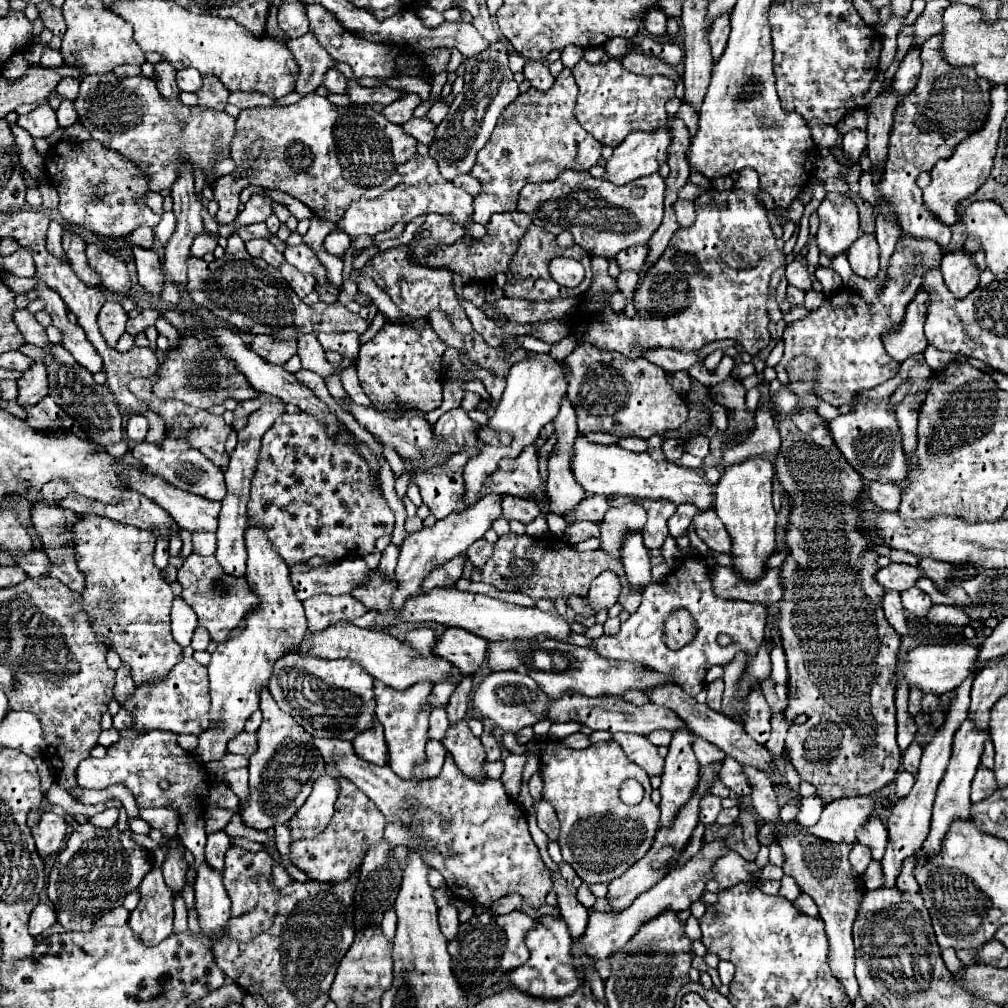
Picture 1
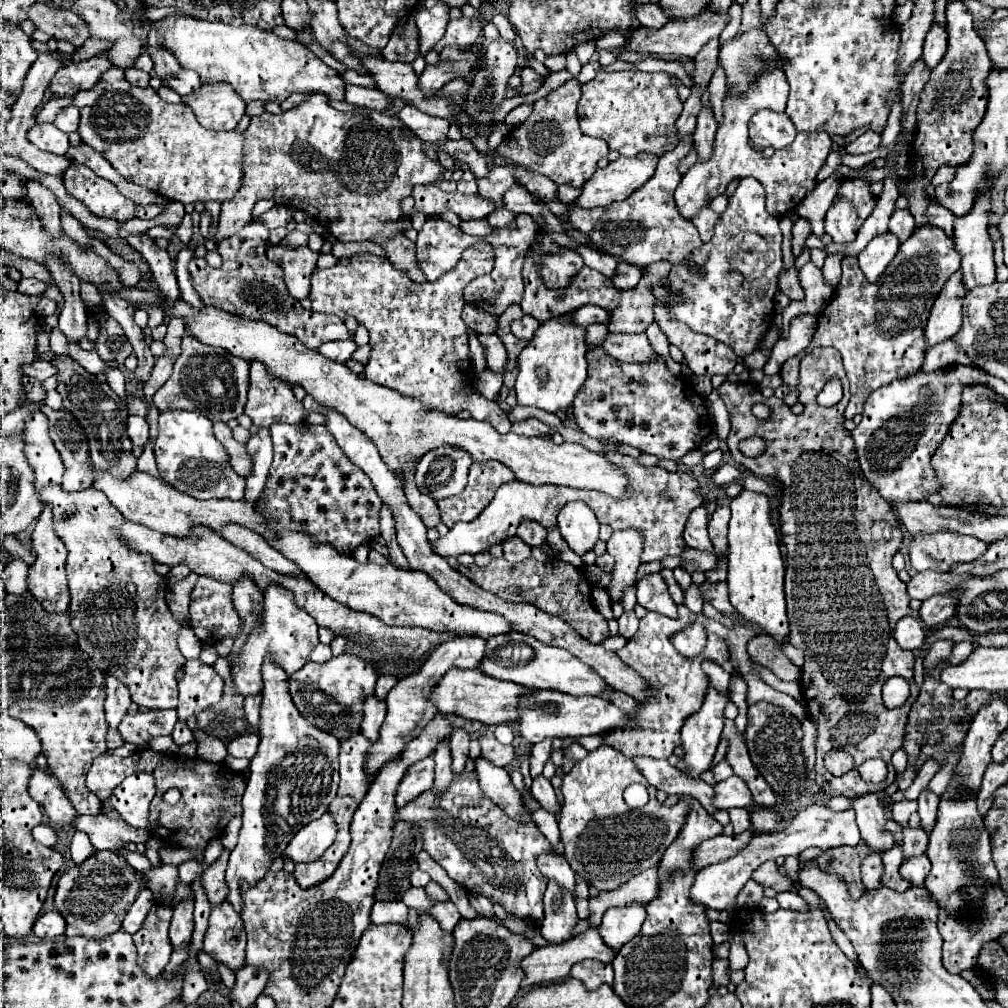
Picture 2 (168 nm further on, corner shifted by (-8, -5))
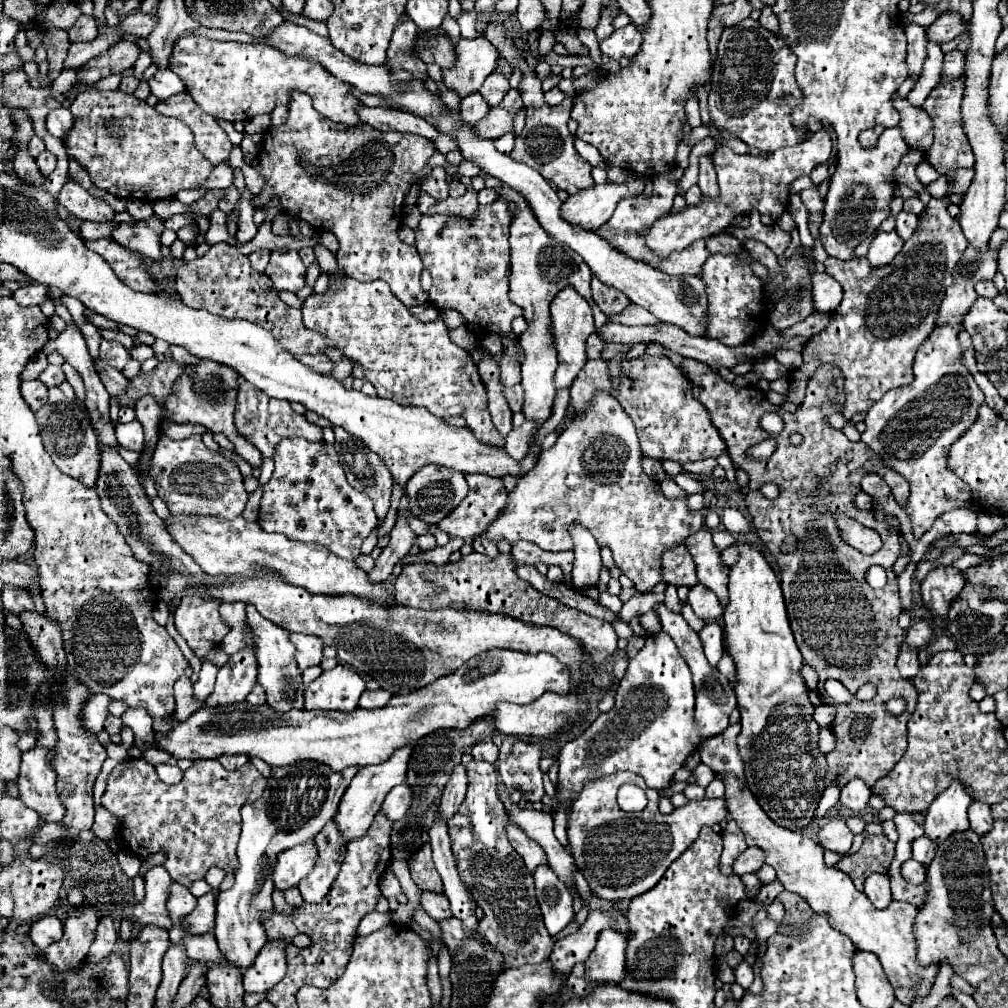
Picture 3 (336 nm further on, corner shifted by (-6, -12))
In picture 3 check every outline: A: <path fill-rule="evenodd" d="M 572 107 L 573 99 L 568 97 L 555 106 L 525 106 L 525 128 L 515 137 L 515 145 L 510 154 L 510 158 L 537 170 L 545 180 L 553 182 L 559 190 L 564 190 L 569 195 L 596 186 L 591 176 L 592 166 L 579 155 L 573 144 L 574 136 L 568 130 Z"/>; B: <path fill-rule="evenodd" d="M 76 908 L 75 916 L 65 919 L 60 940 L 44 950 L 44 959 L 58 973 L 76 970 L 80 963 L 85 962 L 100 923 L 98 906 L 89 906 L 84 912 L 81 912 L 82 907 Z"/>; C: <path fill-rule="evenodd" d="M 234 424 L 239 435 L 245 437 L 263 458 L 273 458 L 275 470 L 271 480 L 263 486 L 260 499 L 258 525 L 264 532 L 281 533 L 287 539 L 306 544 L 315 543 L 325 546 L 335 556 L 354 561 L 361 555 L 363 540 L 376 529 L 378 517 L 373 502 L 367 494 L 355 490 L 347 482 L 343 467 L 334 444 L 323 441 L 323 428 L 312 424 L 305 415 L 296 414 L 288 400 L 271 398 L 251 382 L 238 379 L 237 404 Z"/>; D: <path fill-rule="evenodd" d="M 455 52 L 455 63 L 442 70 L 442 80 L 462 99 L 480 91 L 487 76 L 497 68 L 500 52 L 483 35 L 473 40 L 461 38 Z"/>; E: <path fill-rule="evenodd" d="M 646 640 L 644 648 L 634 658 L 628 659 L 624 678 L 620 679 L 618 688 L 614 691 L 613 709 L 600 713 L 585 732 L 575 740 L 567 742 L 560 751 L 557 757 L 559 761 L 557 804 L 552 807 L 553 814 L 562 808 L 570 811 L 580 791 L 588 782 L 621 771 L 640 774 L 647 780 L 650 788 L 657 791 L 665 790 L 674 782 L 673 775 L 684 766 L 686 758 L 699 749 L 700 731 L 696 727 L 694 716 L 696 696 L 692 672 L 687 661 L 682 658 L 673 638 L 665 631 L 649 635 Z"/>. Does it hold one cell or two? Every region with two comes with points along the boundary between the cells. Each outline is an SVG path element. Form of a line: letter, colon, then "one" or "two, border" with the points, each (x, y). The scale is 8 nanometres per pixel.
A: one
B: one
C: two, border (322, 441), (314, 442), (302, 437), (285, 438), (275, 448), (273, 457)
D: one
E: one

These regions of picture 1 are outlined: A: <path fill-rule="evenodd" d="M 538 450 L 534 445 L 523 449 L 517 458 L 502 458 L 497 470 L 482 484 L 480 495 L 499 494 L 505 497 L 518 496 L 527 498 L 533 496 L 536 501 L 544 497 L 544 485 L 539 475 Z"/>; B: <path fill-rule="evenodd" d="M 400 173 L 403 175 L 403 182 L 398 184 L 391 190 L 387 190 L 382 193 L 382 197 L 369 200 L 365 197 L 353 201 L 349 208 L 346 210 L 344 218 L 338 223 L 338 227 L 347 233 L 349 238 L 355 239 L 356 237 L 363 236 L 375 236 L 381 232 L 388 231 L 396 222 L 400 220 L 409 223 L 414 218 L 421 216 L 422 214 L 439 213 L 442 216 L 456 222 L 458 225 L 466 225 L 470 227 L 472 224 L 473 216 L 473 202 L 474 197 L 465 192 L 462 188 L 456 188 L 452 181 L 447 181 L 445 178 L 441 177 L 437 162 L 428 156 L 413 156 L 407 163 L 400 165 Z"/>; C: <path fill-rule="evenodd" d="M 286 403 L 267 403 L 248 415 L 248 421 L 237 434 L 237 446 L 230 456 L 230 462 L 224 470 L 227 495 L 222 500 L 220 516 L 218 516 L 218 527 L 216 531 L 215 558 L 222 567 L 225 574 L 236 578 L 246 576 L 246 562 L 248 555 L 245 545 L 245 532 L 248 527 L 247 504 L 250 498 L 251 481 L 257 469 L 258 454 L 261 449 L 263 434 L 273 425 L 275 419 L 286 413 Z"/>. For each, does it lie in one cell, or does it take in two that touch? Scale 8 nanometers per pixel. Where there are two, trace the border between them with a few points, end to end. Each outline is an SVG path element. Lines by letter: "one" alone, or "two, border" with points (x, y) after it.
A: one
B: one
C: one

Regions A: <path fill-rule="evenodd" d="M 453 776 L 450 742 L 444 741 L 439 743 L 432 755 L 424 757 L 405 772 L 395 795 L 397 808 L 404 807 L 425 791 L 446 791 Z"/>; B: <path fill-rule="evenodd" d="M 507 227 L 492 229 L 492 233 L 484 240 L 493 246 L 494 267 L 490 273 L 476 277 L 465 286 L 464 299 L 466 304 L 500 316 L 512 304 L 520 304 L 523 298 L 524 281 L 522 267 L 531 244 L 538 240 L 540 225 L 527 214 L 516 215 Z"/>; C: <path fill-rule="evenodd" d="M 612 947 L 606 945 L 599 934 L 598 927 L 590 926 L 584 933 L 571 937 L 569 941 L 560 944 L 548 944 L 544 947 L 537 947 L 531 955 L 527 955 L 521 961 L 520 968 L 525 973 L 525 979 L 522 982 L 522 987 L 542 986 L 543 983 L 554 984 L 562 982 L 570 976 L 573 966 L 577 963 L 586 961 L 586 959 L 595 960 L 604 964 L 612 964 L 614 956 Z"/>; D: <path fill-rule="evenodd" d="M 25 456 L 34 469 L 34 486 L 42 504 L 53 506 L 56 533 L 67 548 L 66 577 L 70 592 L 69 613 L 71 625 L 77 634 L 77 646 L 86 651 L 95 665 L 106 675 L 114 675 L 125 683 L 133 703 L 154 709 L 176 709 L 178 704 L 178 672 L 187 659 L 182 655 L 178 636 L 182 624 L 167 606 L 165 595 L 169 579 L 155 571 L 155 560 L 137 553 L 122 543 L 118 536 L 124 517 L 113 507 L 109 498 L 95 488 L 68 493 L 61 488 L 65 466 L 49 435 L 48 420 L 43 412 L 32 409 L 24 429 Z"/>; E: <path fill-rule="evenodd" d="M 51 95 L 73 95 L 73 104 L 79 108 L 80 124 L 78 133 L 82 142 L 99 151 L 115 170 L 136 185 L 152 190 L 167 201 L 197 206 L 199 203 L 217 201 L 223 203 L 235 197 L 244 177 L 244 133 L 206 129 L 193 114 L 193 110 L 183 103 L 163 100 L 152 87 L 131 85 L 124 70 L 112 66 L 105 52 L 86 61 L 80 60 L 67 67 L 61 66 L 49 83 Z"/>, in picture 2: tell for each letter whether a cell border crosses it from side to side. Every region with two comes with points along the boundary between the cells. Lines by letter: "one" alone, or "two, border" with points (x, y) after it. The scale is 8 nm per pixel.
A: two, border (432, 755), (434, 762), (432, 789)
B: one
C: one
D: one
E: two, border (111, 65), (92, 87), (79, 89), (74, 96)

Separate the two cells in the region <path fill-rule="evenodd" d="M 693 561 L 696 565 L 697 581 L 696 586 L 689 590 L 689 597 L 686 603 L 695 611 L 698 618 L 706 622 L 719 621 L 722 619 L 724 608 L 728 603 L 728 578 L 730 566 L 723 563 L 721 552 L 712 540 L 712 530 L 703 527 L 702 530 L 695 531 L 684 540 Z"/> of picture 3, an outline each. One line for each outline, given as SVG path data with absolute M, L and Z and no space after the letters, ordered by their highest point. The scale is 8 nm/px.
M703 527L684 540L696 565L697 581L717 595L721 607L728 603L730 566L723 563L721 552L712 540L712 530Z
M701 583L692 586L689 590L686 603L695 611L698 618L706 622L719 621L722 619L724 608L721 607L717 595Z

